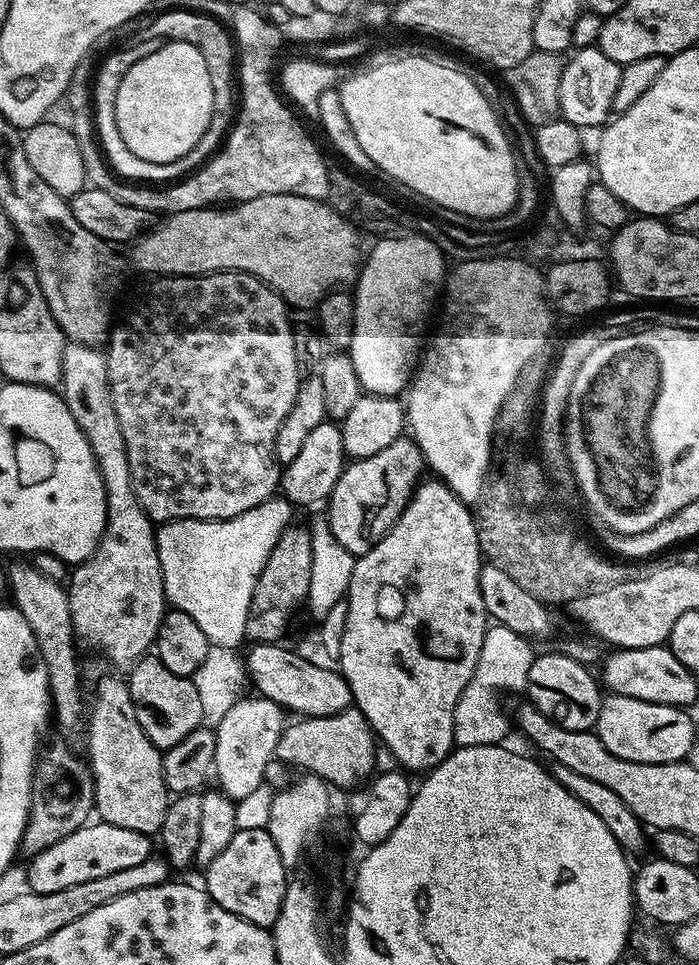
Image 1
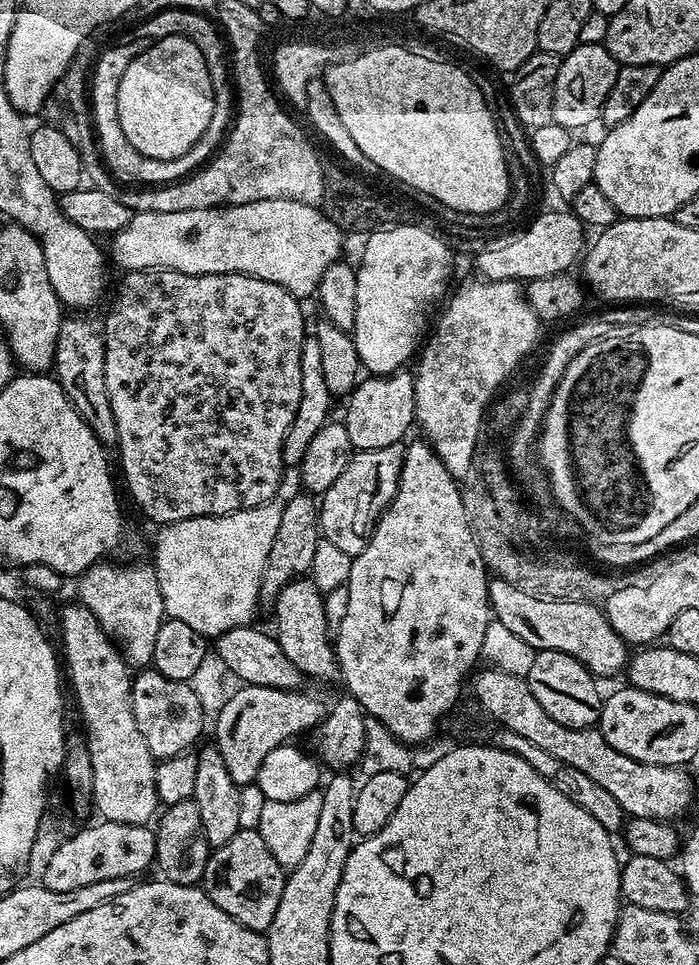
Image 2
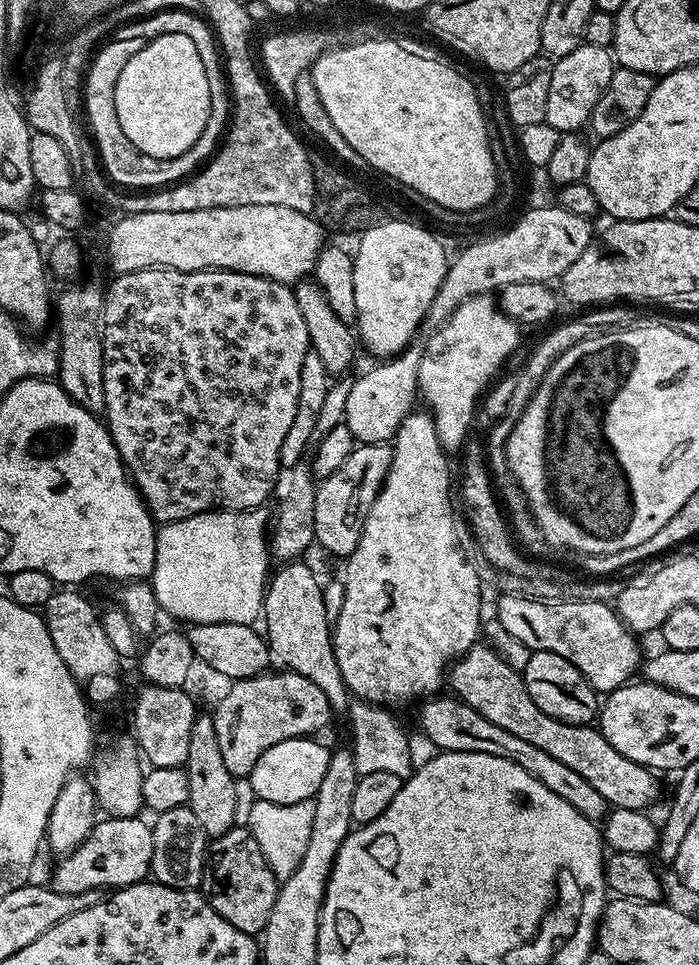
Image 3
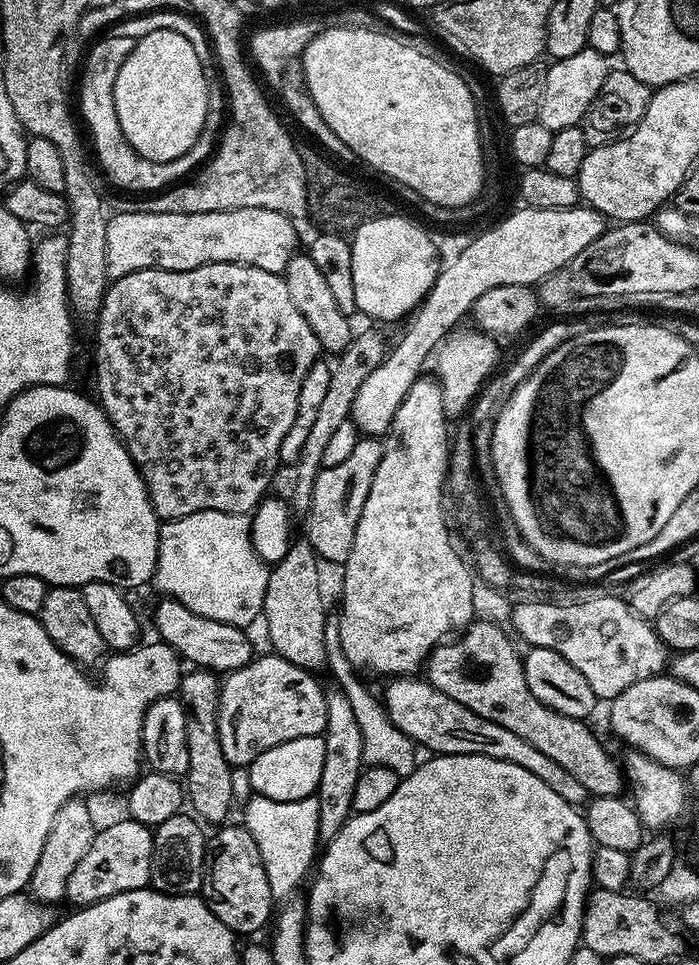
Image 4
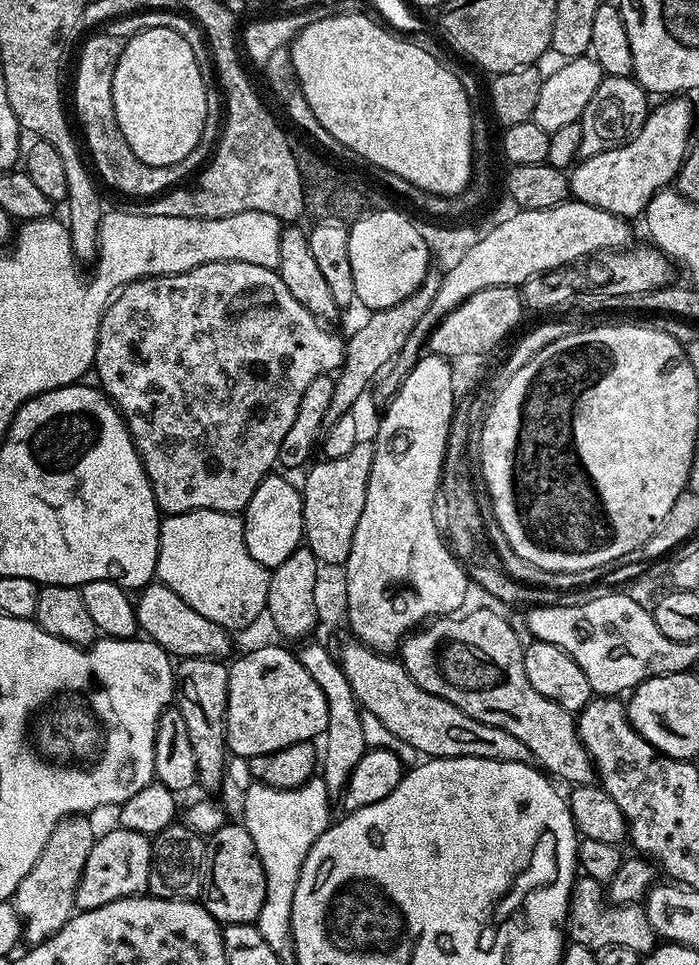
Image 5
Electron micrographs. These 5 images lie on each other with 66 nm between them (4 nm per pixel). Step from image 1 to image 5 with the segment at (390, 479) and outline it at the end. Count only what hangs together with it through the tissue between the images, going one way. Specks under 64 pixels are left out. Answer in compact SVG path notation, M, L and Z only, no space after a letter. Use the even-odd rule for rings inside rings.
M361 442L350 450L350 454L342 454L342 458L320 458L307 469L308 477L304 480L304 486L302 484L303 543L316 555L319 563L343 565L347 562L358 518L362 518L362 506L366 506L366 486L373 462L372 444Z

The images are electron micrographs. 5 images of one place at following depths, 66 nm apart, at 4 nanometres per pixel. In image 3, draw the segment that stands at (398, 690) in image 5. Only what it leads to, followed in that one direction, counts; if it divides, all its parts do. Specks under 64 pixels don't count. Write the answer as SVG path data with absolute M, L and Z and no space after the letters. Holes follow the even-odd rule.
M444 695L425 699L420 708L420 728L430 743L437 744L440 752L477 752L504 758L509 764L522 766L522 770L538 781L549 796L562 798L562 802L572 807L581 818L589 822L603 821L606 815L604 799L602 794L598 794L598 790L594 790L594 786L590 786L590 782L586 782L586 778L581 778L574 770L570 770L570 766L558 762L558 758L546 754L546 750L538 750L538 746L517 738L515 734L510 734L510 730L502 730L502 726L486 722L486 718L478 714L478 710L462 703L459 698Z

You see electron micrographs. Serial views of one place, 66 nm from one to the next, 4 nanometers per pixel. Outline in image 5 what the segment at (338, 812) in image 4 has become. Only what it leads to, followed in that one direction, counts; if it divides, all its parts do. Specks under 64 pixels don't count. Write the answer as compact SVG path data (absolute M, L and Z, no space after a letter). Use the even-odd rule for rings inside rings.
M311 642L312 644L308 644L305 646L304 649L299 649L298 655L300 661L302 662L302 666L306 666L306 671L310 673L310 678L314 678L314 682L318 682L318 686L322 686L322 694L326 694L326 714L328 717L326 718L326 730L324 731L324 735L322 737L322 743L324 743L324 752L322 748L322 755L319 757L318 760L318 776L324 780L326 790L330 794L340 794L343 793L344 787L348 784L350 780L350 774L354 774L354 766L358 766L358 762L362 762L362 758L364 757L365 752L369 751L369 747L366 744L365 736L362 731L362 723L360 713L362 711L359 702L356 700L356 695L354 694L354 690L350 686L350 682L346 678L346 674L344 673L343 667L341 666L340 662L330 653L327 652L325 645L319 642Z

